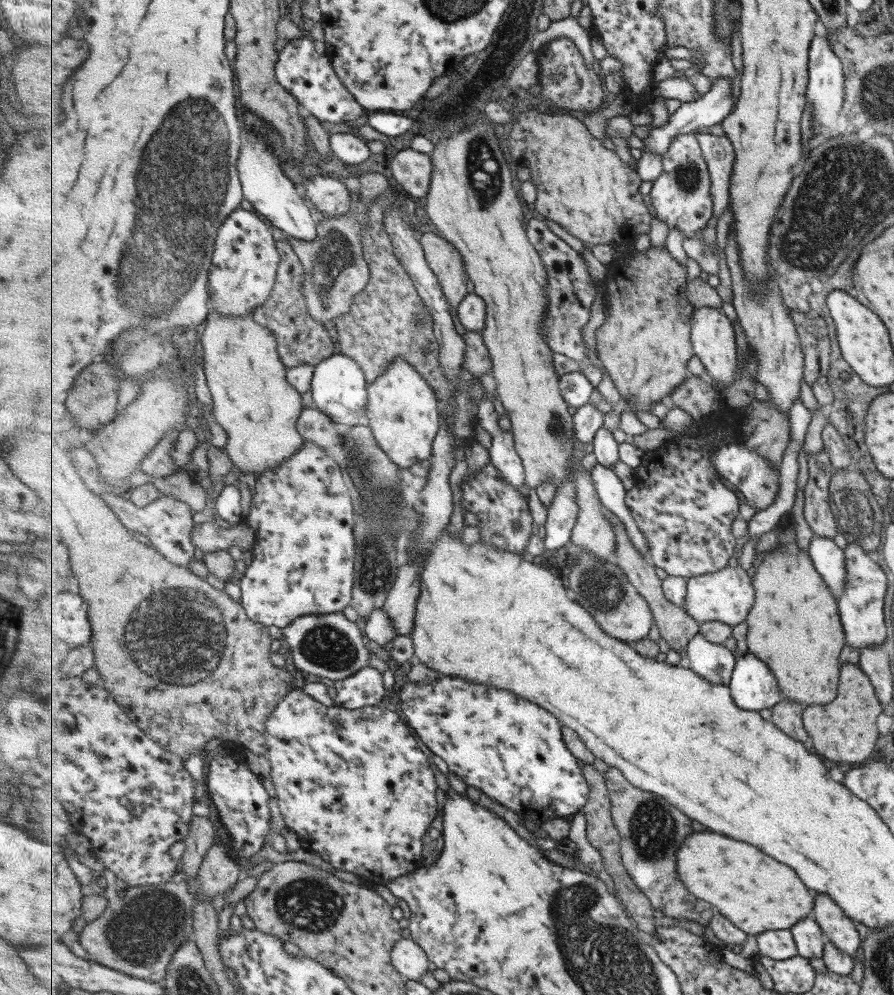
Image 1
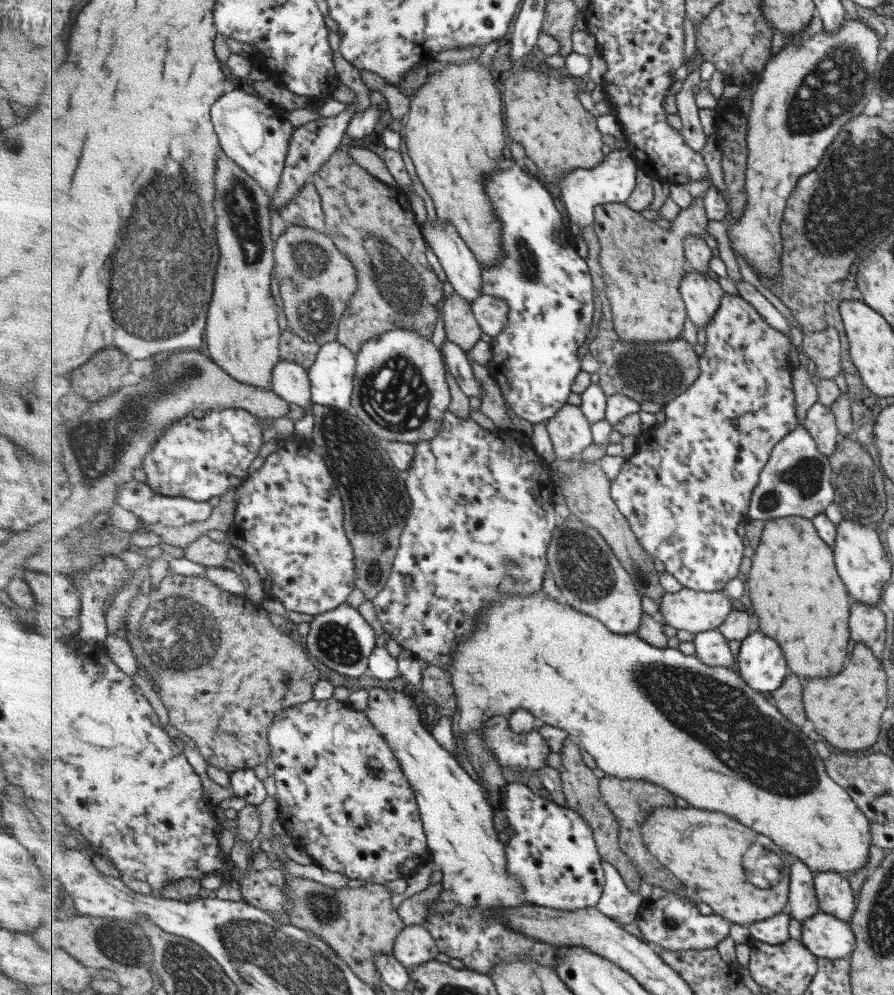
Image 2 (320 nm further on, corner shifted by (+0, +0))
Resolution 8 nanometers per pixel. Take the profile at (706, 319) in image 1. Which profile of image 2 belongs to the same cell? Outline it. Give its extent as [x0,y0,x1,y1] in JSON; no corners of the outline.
[680,263,725,326]

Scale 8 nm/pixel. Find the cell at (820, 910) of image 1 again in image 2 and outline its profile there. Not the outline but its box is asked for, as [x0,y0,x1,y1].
[812,871,856,923]

